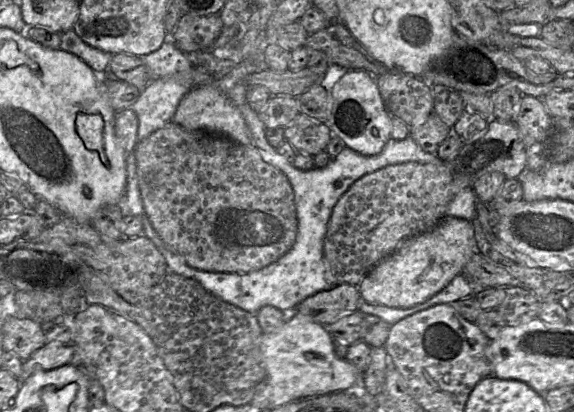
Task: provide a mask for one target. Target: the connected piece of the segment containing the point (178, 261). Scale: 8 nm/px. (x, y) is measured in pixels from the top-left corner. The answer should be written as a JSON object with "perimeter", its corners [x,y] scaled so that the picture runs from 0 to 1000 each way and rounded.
{"perimeter":[[[423,146],[411,155],[408,167],[385,194],[387,209],[399,231],[399,240],[416,262],[434,311],[441,350],[448,357],[455,381],[462,393],[483,405],[500,427],[512,464],[519,563],[516,585],[502,612],[470,643],[432,663],[361,660],[331,648],[317,621],[289,597],[253,519],[240,454],[233,369],[221,376],[221,454],[207,498],[216,524],[233,522],[247,529],[247,568],[258,575],[282,614],[289,631],[293,658],[341,680],[373,718],[434,760],[446,762],[453,748],[465,740],[476,743],[495,760],[509,760],[535,721],[585,694],[564,629],[564,580],[580,505],[608,454],[634,425],[678,400],[706,393],[768,398],[774,391],[758,371],[739,367],[713,325],[702,340],[679,335],[657,376],[636,379],[606,357],[599,357],[585,383],[577,386],[564,408],[545,405],[533,415],[516,408],[495,379],[486,374],[481,359],[469,350],[462,330],[463,306],[455,294],[451,277],[437,262],[430,245],[434,209],[427,201],[429,187],[462,165],[465,165],[462,155],[444,155],[441,148]]]}

